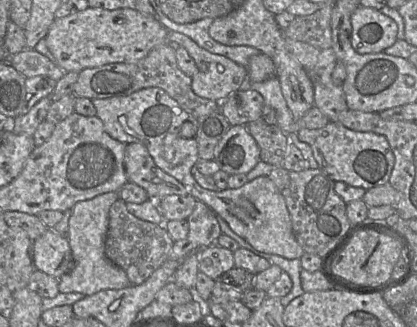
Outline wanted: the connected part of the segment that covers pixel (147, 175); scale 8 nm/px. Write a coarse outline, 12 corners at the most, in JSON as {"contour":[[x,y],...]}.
{"contour":[[143,143],[126,145],[128,181],[149,200],[189,194],[155,164]]}

